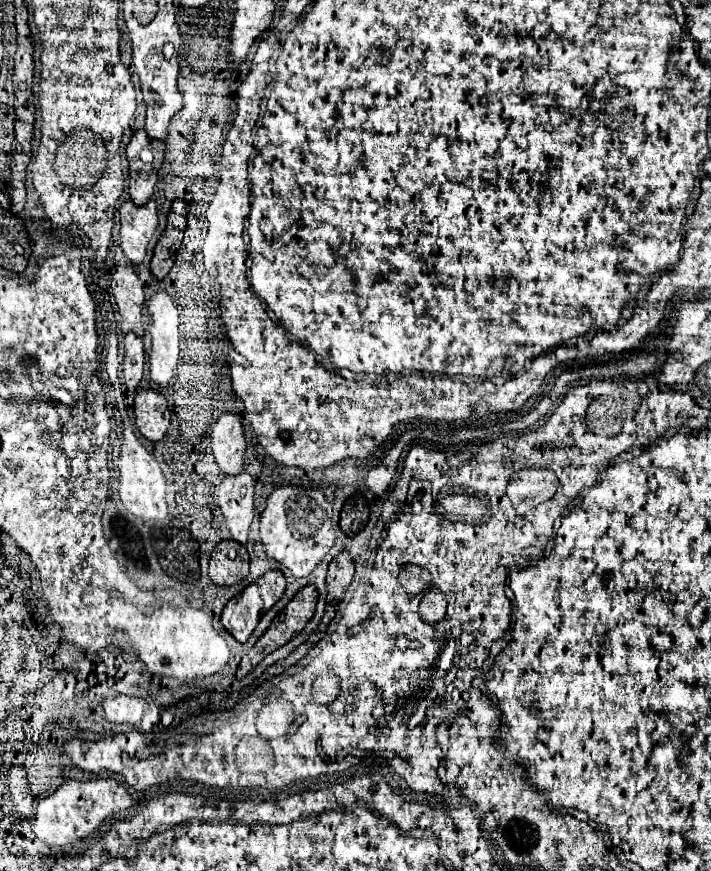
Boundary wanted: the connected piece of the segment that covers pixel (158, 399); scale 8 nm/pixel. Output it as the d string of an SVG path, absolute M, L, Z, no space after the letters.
M140 389L134 399L136 427L148 441L160 441L170 426L168 401L152 389Z

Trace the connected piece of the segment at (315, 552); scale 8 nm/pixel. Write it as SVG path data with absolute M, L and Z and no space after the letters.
M294 485L278 487L266 499L262 511L262 545L268 557L282 563L294 577L306 577L334 547L336 533L332 529L330 505L322 491L302 489Z

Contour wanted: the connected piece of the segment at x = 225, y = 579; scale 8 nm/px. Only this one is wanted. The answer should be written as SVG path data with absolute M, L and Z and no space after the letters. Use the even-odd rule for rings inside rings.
M224 539L220 541L208 559L208 577L216 585L234 585L250 573L248 551L244 545Z

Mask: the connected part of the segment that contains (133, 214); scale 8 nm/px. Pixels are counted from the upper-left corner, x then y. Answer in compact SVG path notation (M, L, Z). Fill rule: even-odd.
M124 201L120 207L120 247L124 255L140 265L146 257L146 247L158 227L158 207L154 201L138 207L132 201Z

